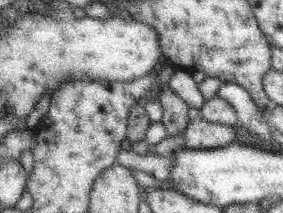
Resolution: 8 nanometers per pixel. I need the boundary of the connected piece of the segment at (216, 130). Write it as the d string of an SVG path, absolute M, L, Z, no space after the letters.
M200 118L184 128L182 147L190 149L214 149L235 142L235 130L230 125L213 123Z

